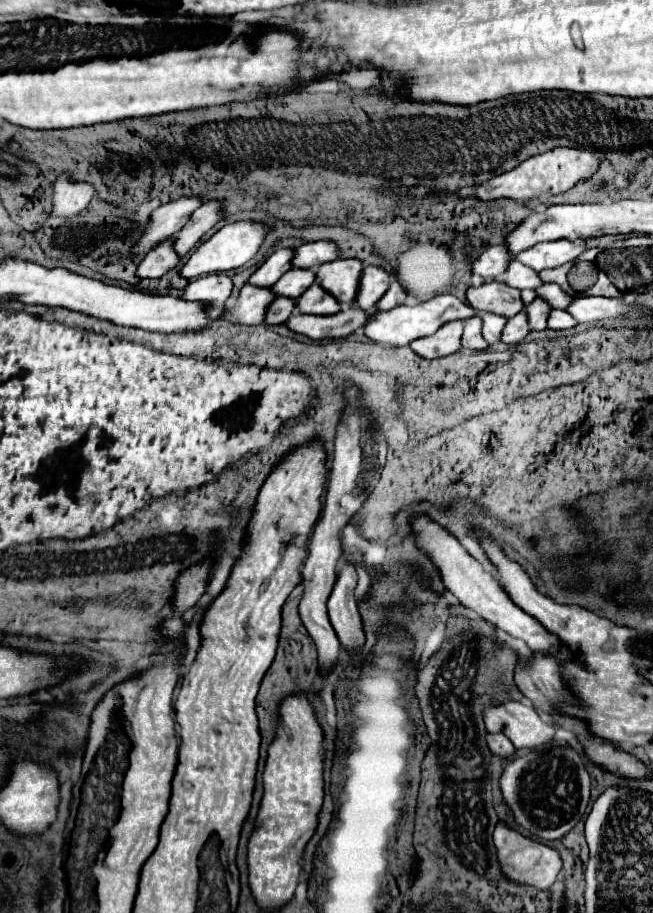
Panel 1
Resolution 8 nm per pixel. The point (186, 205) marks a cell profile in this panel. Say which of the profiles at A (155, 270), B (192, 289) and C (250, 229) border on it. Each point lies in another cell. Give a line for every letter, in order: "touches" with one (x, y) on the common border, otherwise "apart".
A: touches (156, 244)
B: apart
C: apart

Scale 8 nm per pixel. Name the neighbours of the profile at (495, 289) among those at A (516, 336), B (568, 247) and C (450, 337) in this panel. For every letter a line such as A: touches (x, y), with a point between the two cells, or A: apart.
A: touches (516, 314)
B: apart
C: apart

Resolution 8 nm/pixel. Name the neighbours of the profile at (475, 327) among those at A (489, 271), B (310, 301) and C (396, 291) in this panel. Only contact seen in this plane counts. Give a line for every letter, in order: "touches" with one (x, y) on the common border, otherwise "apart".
A: apart
B: apart
C: apart

